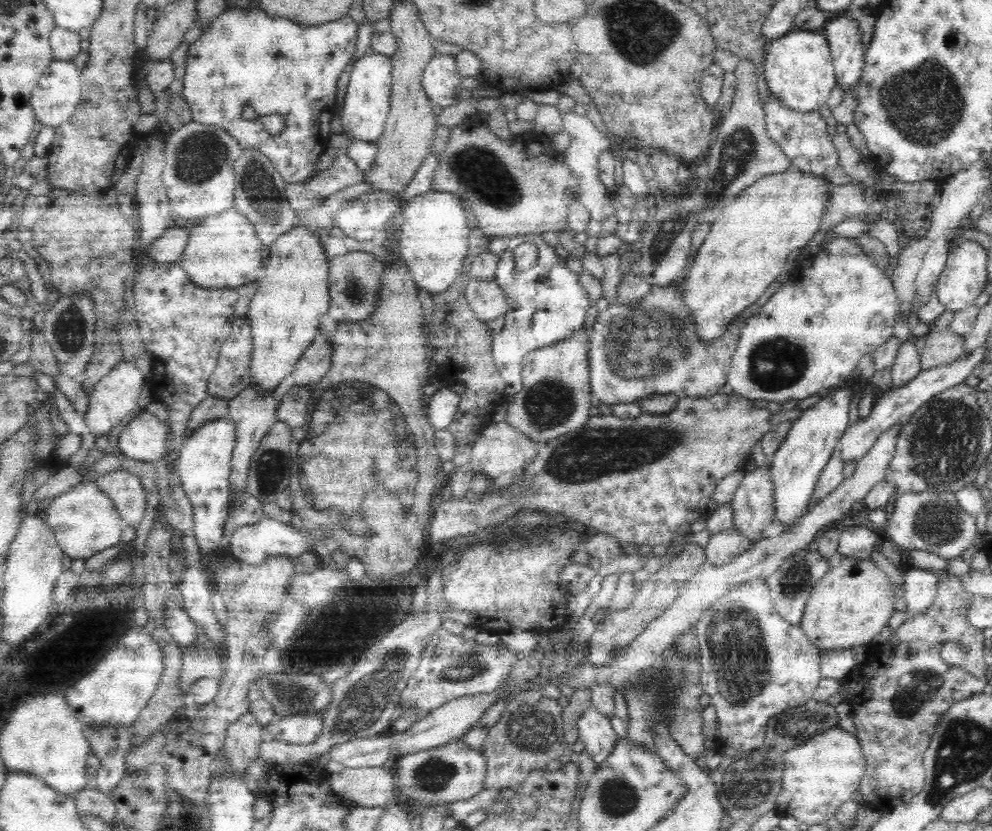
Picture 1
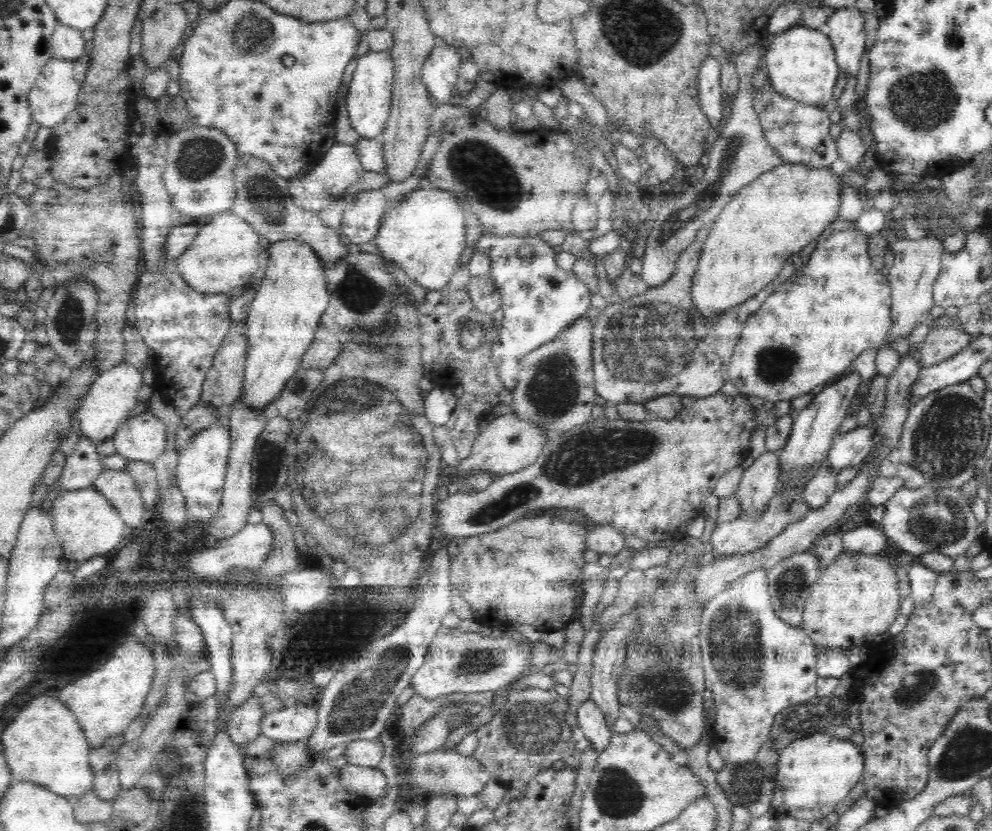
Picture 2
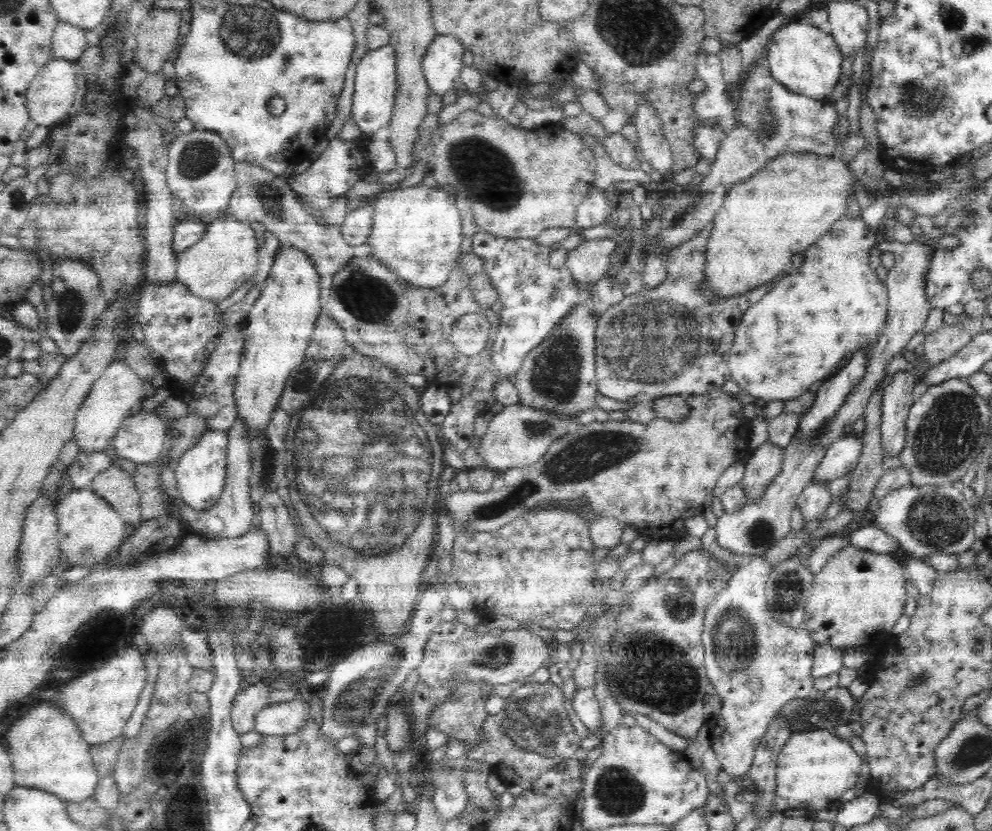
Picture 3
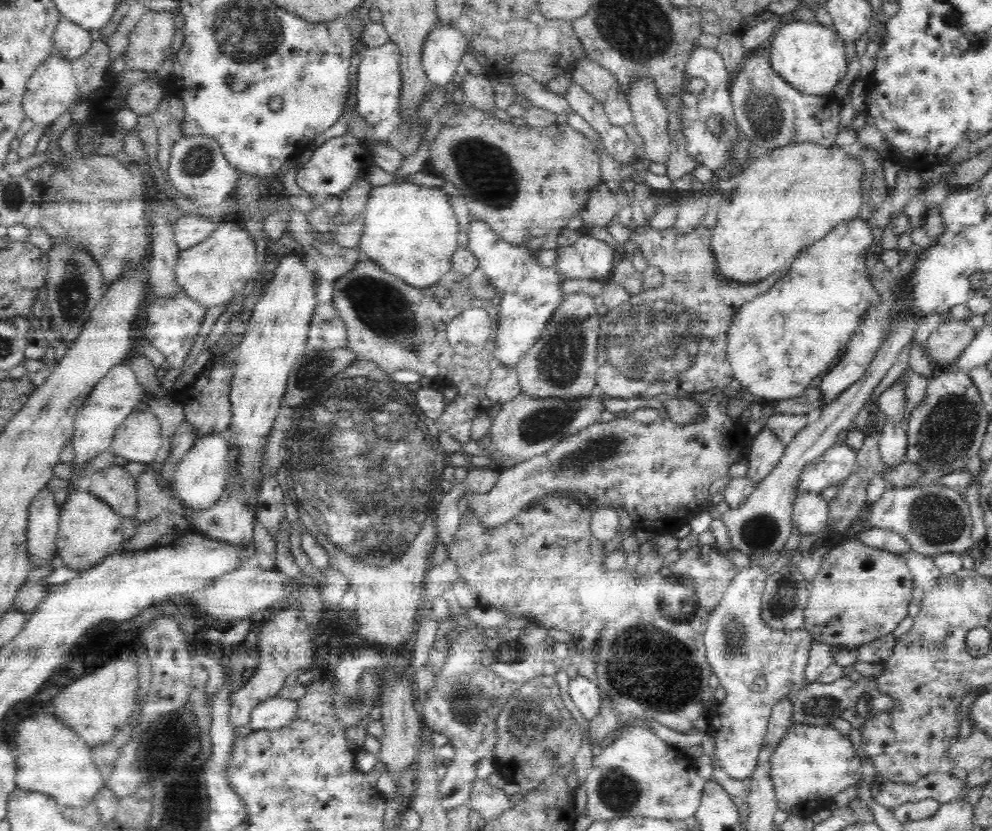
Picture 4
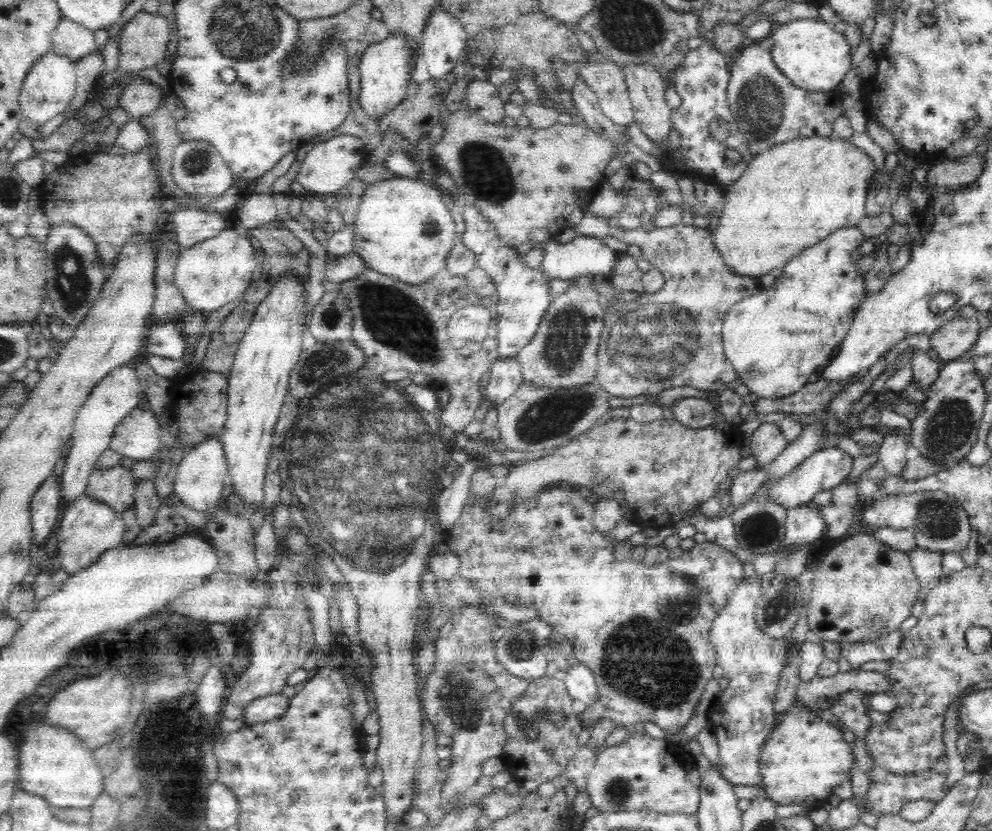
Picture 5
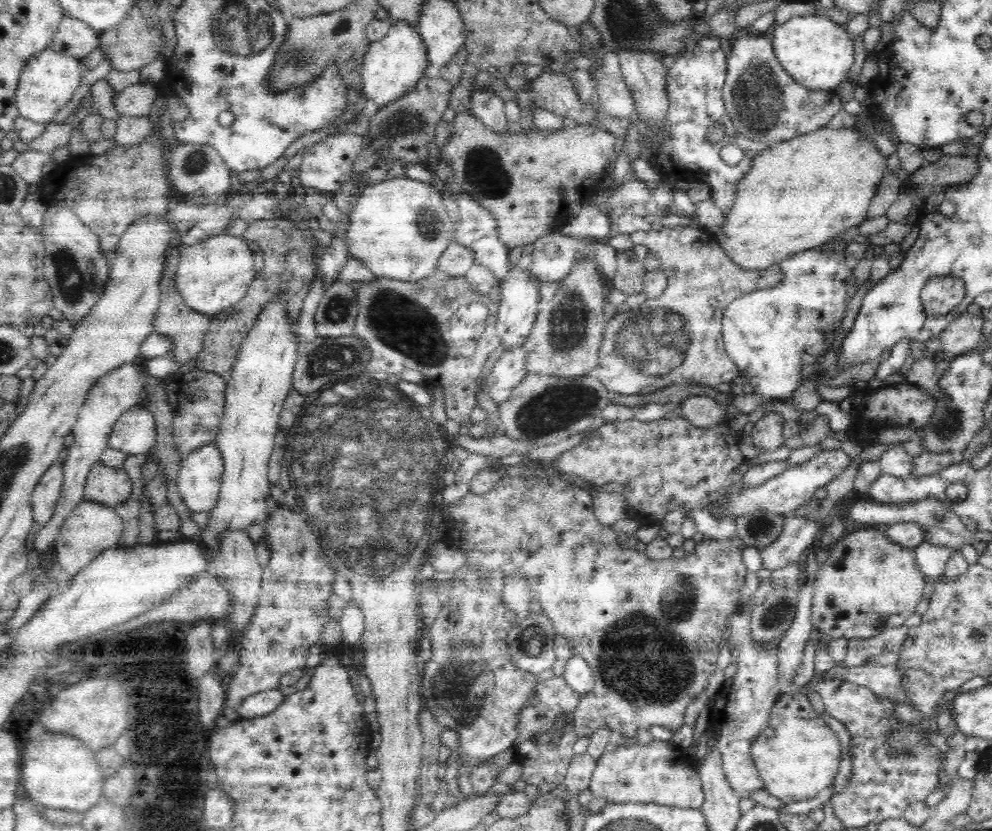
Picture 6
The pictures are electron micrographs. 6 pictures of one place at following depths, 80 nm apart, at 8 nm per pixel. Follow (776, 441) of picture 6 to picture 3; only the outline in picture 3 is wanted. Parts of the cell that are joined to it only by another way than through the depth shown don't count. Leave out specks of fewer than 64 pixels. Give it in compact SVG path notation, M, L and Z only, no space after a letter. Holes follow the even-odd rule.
M766 440L762 446L752 450L751 458L745 463L745 473L741 480L747 500L760 498L772 480L782 470L785 449L774 446Z

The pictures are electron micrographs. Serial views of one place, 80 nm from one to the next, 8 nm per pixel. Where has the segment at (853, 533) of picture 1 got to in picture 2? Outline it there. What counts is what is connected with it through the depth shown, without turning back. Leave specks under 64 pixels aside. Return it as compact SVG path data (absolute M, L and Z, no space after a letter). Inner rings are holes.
M864 525L841 534L843 550L878 555L888 546L888 538L879 525Z

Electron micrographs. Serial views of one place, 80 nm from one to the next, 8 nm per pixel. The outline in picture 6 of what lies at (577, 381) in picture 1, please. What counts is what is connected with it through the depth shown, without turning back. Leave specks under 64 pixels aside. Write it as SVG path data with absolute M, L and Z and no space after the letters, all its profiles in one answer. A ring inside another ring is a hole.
M592 260L575 265L573 272L560 282L559 292L541 306L533 330L523 346L527 373L578 378L593 372L599 362L599 348L607 326L603 318L603 283L599 267Z

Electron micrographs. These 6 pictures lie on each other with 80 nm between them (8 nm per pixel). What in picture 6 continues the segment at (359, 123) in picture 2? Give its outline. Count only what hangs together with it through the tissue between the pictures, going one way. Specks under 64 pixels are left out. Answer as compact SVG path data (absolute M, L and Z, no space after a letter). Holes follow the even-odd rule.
M407 22L391 24L388 34L378 42L371 43L364 54L363 65L360 71L363 80L364 96L375 102L378 108L384 108L390 102L402 98L414 89L428 63L426 43L417 32L416 27Z

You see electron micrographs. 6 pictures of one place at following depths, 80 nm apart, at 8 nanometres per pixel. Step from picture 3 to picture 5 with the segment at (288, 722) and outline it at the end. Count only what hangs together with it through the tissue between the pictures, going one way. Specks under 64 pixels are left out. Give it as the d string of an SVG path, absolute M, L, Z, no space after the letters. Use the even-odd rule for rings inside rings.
M282 693L256 698L246 706L244 722L246 725L256 725L278 720L278 718L282 718L288 704L289 698L282 695Z

